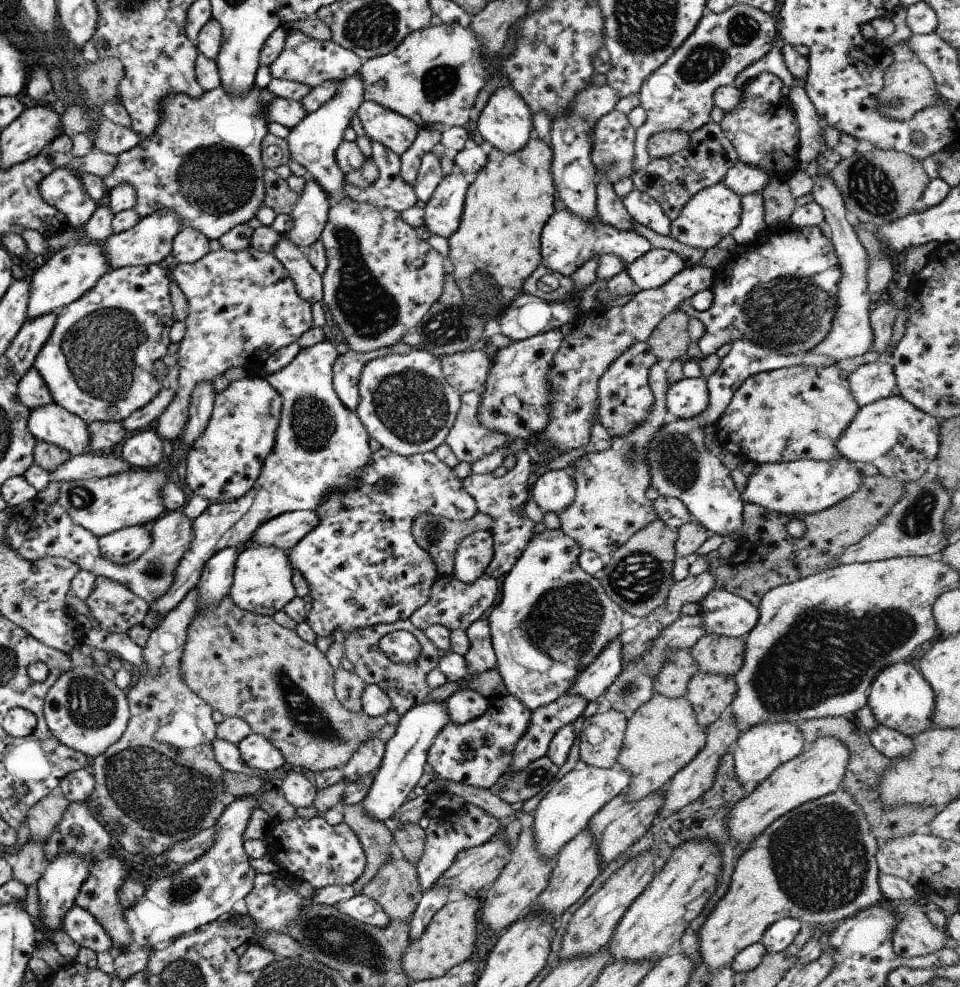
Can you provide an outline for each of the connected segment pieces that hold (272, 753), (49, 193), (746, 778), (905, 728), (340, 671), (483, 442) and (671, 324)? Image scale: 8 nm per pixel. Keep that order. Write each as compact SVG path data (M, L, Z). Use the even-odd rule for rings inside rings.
M251 732L236 746L239 748L241 759L252 771L272 774L287 767L282 753L258 733Z
M55 168L42 179L39 191L49 205L67 218L72 229L84 228L97 207L87 195L81 174L76 169Z
M766 721L743 731L733 753L736 780L754 784L766 780L781 764L796 758L804 748L804 737L794 721Z
M906 661L888 665L876 675L870 685L867 705L878 724L897 730L911 738L934 727L933 714L936 707L933 688L925 676Z
M341 666L335 669L335 695L340 704L349 711L359 713L363 710L361 696L365 689L365 682L356 673L350 673Z
M468 391L461 396L460 410L445 438L445 443L452 449L454 456L468 464L514 440L509 435L488 430L480 424L477 417L480 401L480 391Z
M678 308L665 316L648 337L647 343L659 361L686 359L690 337L688 321L690 317Z

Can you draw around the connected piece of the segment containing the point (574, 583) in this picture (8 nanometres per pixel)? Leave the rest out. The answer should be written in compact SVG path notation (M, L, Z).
M545 529L543 532L535 534L526 548L522 551L520 558L516 560L512 570L502 578L500 583L500 600L494 605L488 620L491 630L491 641L497 656L497 666L502 680L507 688L508 695L514 695L525 707L531 711L546 706L562 695L567 694L567 690L573 687L579 672L582 672L610 643L619 638L622 632L622 616L624 611L606 594L600 581L594 576L582 570L578 557L582 554L581 546L570 538L562 529Z

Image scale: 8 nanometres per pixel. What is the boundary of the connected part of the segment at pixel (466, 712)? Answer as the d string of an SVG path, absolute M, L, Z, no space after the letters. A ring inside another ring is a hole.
M465 685L446 700L449 720L458 724L470 722L481 717L488 710L490 703L488 698Z

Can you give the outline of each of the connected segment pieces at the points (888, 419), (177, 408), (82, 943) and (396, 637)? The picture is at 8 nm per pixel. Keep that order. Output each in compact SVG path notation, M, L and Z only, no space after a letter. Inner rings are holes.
M894 393L888 398L860 407L852 422L837 440L842 457L873 464L880 475L907 483L918 480L937 458L940 421Z
M248 247L241 251L221 249L210 251L200 260L179 263L172 271L172 278L178 283L187 298L189 315L185 318L186 334L180 341L177 365L179 366L179 388L172 402L154 423L155 431L165 443L176 442L188 422L191 394L200 381L212 381L223 375L225 370L242 367L256 374L265 362L280 348L297 342L298 338L313 326L311 302L298 296L294 281L284 265L272 252L257 251Z
M78 906L72 907L63 918L62 929L79 947L86 947L94 952L121 950L114 945L105 933L104 927L88 912Z
M396 631L383 636L378 641L378 648L392 661L410 664L421 655L420 641L408 631Z

